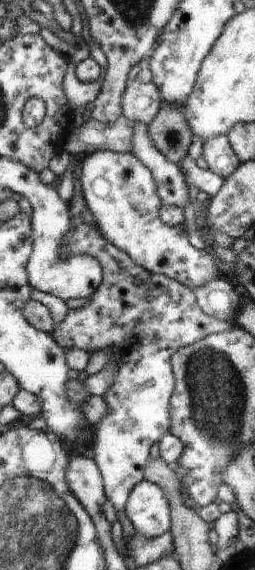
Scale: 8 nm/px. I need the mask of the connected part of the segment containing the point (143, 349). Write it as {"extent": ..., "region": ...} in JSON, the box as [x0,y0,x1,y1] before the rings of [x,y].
{"extent":[52,191,233,519],"region":[[[74,191],[69,201],[69,208],[72,209],[73,228],[61,246],[61,255],[66,258],[78,256],[78,254],[97,257],[101,261],[102,268],[105,268],[105,279],[84,306],[68,310],[66,318],[53,329],[52,336],[63,349],[74,346],[85,350],[90,356],[99,351],[113,351],[114,357],[108,360],[108,364],[115,367],[116,374],[111,386],[102,394],[108,410],[106,410],[106,416],[93,426],[91,447],[94,460],[97,461],[102,476],[105,477],[106,496],[110,498],[110,504],[116,510],[116,516],[119,519],[125,513],[125,506],[133,488],[145,479],[150,448],[169,432],[169,402],[175,387],[175,378],[170,366],[172,354],[180,346],[188,346],[210,334],[230,330],[233,323],[204,314],[193,290],[186,288],[177,280],[150,274],[129,253],[114,248],[114,245],[101,235],[96,226],[83,222],[82,214],[86,210],[86,202],[81,191]]]}

